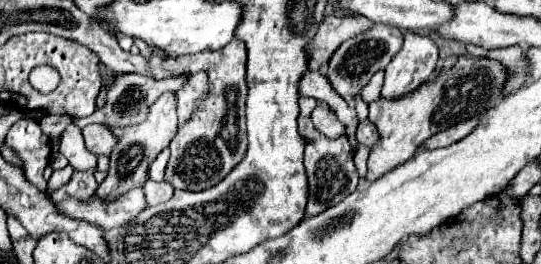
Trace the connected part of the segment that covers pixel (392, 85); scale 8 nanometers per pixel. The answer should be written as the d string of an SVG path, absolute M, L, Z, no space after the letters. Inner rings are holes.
M407 32L403 48L393 56L391 64L385 68L381 98L397 100L417 90L435 70L437 58L439 50L431 38Z

